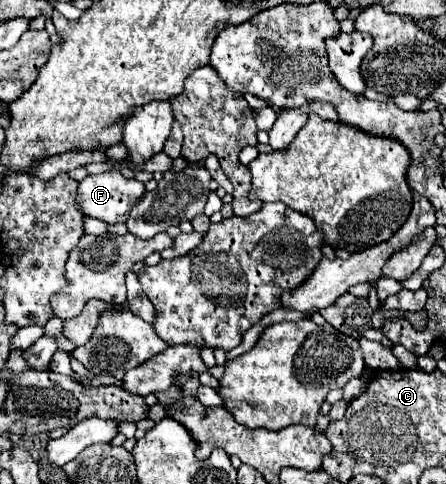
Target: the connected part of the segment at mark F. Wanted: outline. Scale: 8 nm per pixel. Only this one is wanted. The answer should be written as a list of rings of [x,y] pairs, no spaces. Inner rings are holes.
[[[112,169],[80,181],[78,205],[86,217],[96,217],[106,223],[126,223],[132,205],[144,193],[144,183]]]

